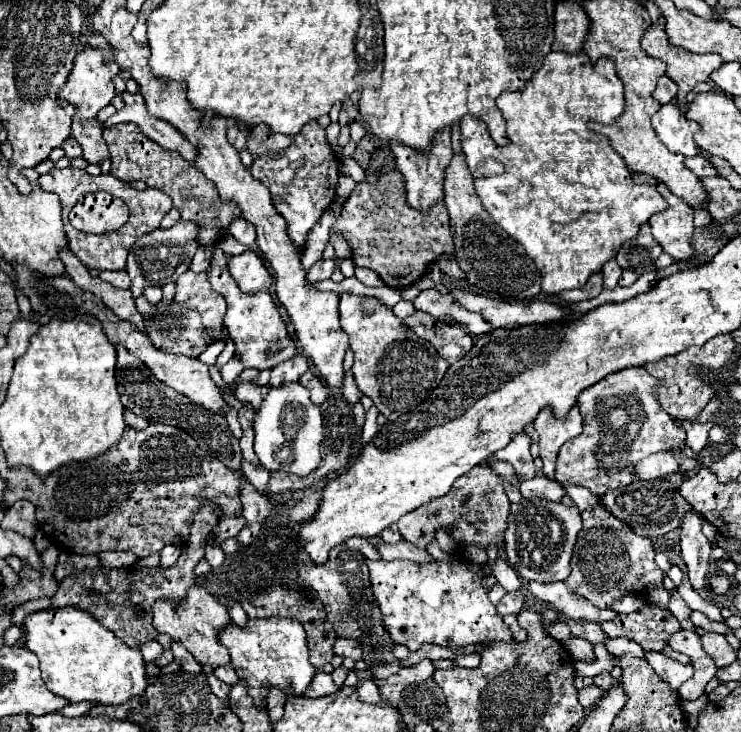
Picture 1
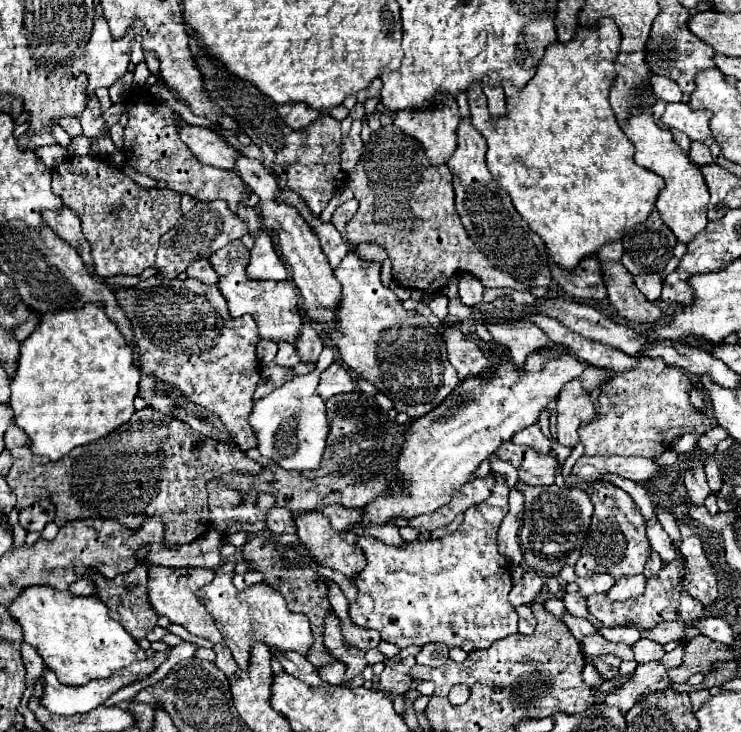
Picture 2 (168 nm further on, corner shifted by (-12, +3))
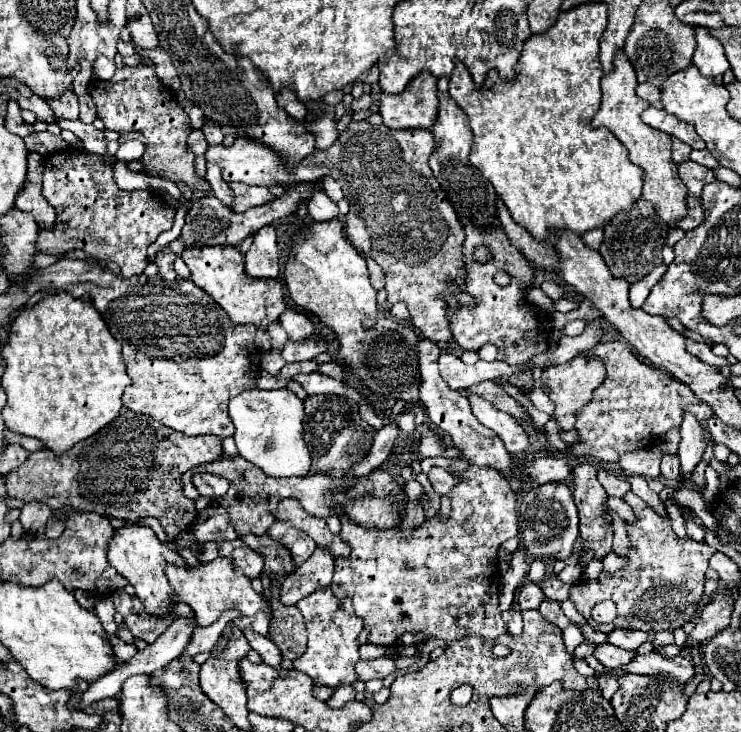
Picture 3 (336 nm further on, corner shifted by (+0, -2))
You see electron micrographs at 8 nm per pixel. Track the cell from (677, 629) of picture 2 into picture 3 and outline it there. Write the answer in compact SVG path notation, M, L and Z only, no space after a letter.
M616 628L616 630L612 630L608 634L608 640L606 642L614 644L614 646L620 646L624 650L636 650L646 640L648 640L648 634L644 634L640 630L638 632L632 632L632 630L620 630L620 628Z

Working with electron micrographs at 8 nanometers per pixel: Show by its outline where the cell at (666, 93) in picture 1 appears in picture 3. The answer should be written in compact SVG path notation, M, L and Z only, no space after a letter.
M642 82L636 86L636 94L644 100L648 100L654 108L662 108L662 98L660 98L660 90L648 82Z

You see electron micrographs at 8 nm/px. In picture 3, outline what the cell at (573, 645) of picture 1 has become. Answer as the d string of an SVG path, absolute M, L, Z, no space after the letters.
M546 598L542 604L540 604L540 608L538 608L540 612L542 612L542 616L548 620L548 622L552 622L552 624L556 624L556 626L560 626L560 628L566 628L568 624L570 624L570 620L564 616L564 612L560 610L560 604L556 604L554 600L550 600L550 598Z

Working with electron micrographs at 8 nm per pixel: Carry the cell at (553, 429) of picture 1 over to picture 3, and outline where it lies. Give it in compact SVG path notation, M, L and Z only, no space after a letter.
M580 354L576 356L574 360L566 362L566 364L560 364L560 366L550 366L542 372L542 380L550 386L550 398L554 400L556 404L556 422L562 430L572 430L574 428L574 422L576 422L576 414L592 402L592 392L604 382L604 376L606 376L606 368L604 364L600 362L600 358L596 358L594 354L586 356L586 354Z

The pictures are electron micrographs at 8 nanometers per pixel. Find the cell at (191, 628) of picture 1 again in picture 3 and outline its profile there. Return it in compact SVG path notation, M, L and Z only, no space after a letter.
M124 522L122 528L114 530L114 536L112 536L110 548L108 548L108 562L112 568L116 568L118 574L122 574L136 588L136 596L140 596L140 600L144 602L148 612L166 614L172 608L168 598L174 594L172 594L172 588L168 586L168 580L164 574L164 564L172 562L178 566L186 566L186 562L180 558L180 554L176 550L158 542L152 528Z

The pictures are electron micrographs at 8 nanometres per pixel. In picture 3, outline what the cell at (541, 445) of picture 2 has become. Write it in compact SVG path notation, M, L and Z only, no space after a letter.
M466 392L466 398L470 400L472 414L478 418L478 422L484 424L486 428L494 430L500 436L500 440L504 442L504 446L506 446L506 450L510 454L518 456L518 454L522 454L526 450L528 434L526 434L526 430L512 416L508 416L506 412L496 410L494 404L486 402L478 394Z

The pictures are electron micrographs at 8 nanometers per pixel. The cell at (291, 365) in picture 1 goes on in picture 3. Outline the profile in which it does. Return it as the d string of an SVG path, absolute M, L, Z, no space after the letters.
M286 306L286 310L280 314L280 324L288 332L290 340L308 338L308 334L314 332L314 324L312 324L310 316L294 306Z

